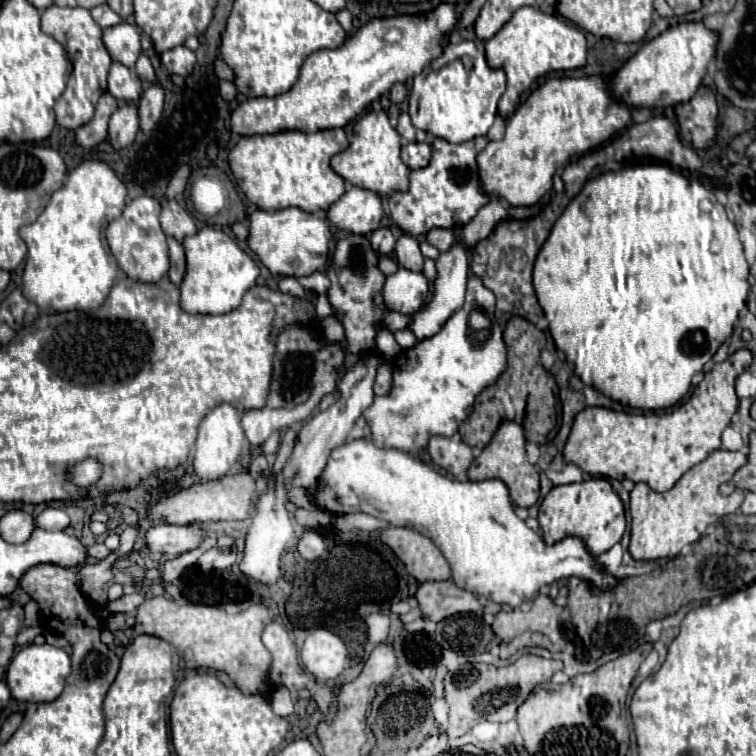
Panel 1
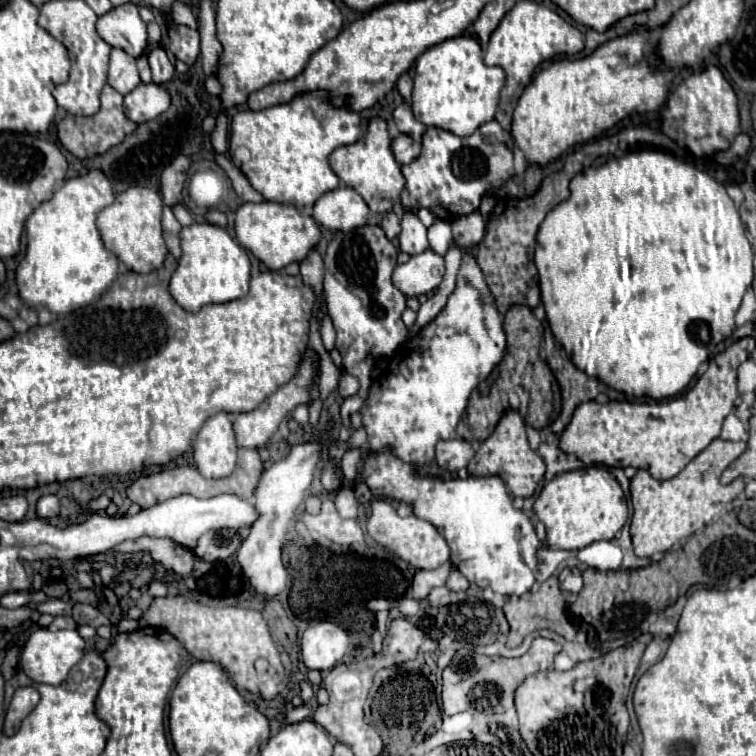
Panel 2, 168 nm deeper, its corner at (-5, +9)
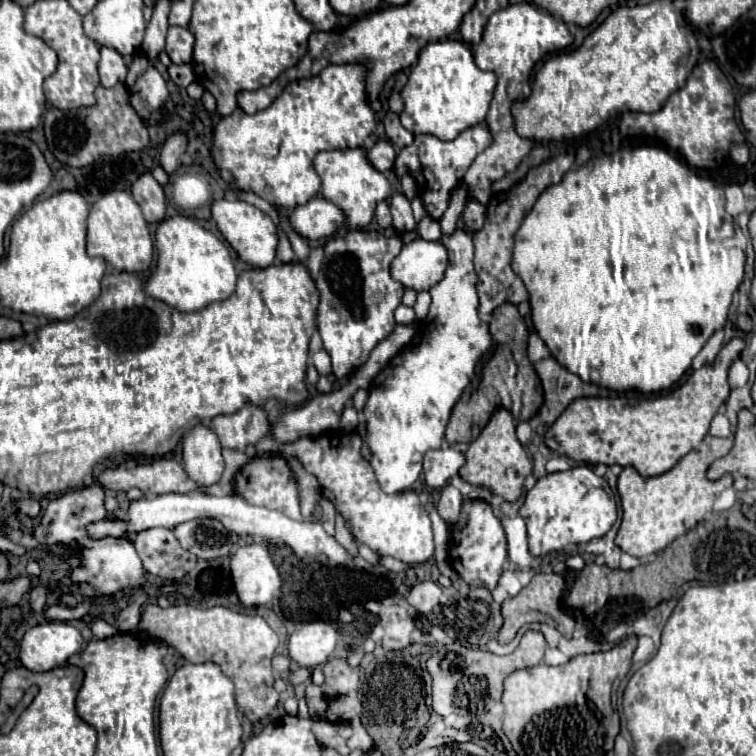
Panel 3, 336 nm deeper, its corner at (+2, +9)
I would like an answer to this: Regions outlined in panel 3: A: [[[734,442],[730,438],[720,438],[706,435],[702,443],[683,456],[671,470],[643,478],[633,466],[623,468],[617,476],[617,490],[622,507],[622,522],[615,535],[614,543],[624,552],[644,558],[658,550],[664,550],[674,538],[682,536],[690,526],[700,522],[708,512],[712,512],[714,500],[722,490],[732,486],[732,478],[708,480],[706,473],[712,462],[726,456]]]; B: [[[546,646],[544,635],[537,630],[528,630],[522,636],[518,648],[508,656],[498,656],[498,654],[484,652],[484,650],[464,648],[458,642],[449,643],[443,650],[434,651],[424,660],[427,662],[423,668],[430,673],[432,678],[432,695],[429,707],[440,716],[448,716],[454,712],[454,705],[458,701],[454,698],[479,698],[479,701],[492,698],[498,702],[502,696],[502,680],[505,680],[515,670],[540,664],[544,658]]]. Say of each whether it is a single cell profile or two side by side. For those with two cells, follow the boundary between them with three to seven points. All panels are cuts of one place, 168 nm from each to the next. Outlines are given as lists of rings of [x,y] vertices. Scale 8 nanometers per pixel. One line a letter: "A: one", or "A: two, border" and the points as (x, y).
A: one
B: one

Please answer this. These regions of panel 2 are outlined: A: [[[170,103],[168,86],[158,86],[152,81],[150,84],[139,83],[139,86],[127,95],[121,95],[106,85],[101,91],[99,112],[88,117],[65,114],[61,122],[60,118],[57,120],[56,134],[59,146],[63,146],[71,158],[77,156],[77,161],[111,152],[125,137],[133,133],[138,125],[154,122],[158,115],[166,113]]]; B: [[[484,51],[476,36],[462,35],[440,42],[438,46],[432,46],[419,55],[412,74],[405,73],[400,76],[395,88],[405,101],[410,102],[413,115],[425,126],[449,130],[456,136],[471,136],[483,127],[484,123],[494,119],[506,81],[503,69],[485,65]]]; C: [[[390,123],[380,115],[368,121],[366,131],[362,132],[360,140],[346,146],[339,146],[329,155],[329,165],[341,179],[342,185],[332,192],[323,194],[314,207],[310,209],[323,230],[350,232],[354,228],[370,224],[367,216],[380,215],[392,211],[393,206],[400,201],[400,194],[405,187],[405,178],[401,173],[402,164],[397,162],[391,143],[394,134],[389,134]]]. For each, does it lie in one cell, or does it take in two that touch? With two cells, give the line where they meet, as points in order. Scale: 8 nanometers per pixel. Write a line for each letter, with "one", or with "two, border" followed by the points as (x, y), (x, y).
A: two, border (124, 95), (124, 113), (137, 125)
B: two, border (412, 73), (413, 87), (410, 102)
C: two, border (343, 184), (352, 187), (361, 196), (371, 214)

